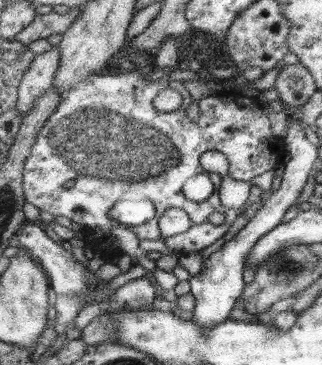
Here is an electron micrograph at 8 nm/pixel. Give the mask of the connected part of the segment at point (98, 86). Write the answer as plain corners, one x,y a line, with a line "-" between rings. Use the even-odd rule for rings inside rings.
121,69
118,72
91,74
83,82
65,92
64,101
59,103
55,112
45,121
43,128
37,135
30,155
25,159
22,172
24,199
40,210
53,214
53,216
65,216
65,218
83,225
82,232
93,232
97,238
95,243
99,246
114,248
117,248
117,246
112,244
115,239
115,236
111,234
112,226
128,228
136,234
140,241
161,240
159,218
169,208
179,208
189,215
192,225
181,234
163,238
163,242
170,251
174,251
178,255
201,252
217,242
219,238
223,238
233,221
248,208
251,208
251,204
255,204
261,196
261,188
252,185
249,200
246,204
239,210
231,210
223,206
219,200
218,190
222,176
216,172
209,172
215,192
205,202
187,200
182,193
183,185
192,176
203,174
206,171
200,163
201,154
208,150
222,152
228,160
228,175
235,180
250,182
251,178
255,178
263,172
269,172
279,164
279,160
285,156
284,142
279,142
279,138
273,136
271,122
265,114
261,116
259,108
251,110
251,108
237,104
237,102
225,102
223,98
219,98
219,95
197,100
197,106
200,108
199,120
197,122
191,121
185,114
185,110
189,108
189,104
193,100
183,82
171,81
167,76
151,82
147,79
149,73
150,70
148,69
136,71
-
166,88
178,90
183,97
181,108
175,110
175,112
159,112
153,106
153,99
-
67,180
75,180
75,185
71,189
63,187
63,183
-
141,199
150,200
156,210
156,215
148,223
131,226
120,224
120,222
115,222
111,218
111,210
119,201
-
213,212
223,213
225,222
221,225
210,223
209,214
213,214

